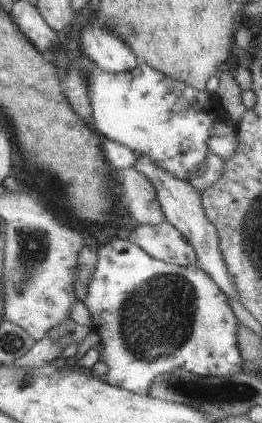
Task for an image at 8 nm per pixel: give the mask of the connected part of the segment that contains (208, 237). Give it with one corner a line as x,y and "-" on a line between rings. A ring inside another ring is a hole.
137,154
137,160
135,160
133,170
137,170
139,174
143,174
143,176
151,182
151,186
155,188
163,219
175,226
175,228
185,236
185,240
193,247
197,256
196,265
217,284
217,288
229,298
228,300
239,300
239,292
237,292
237,288
235,288
235,284
233,284
231,274
227,272
225,261
221,256
221,250
219,250
217,227
213,226
213,223
205,216
205,212
203,212
201,193
193,188
190,181
175,178
171,172
159,168
159,166
157,166
149,156
145,156
145,154

